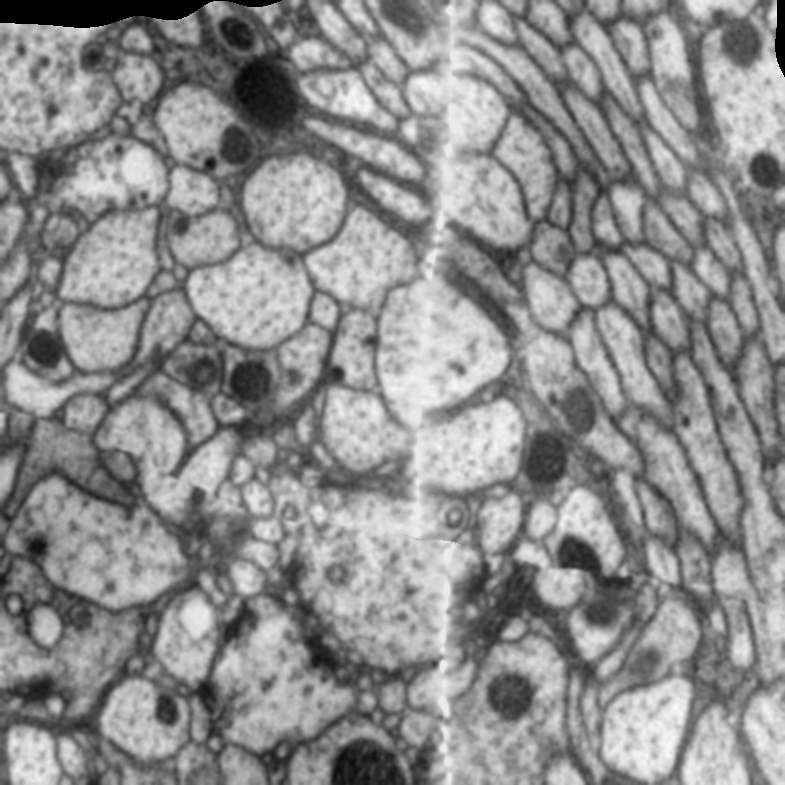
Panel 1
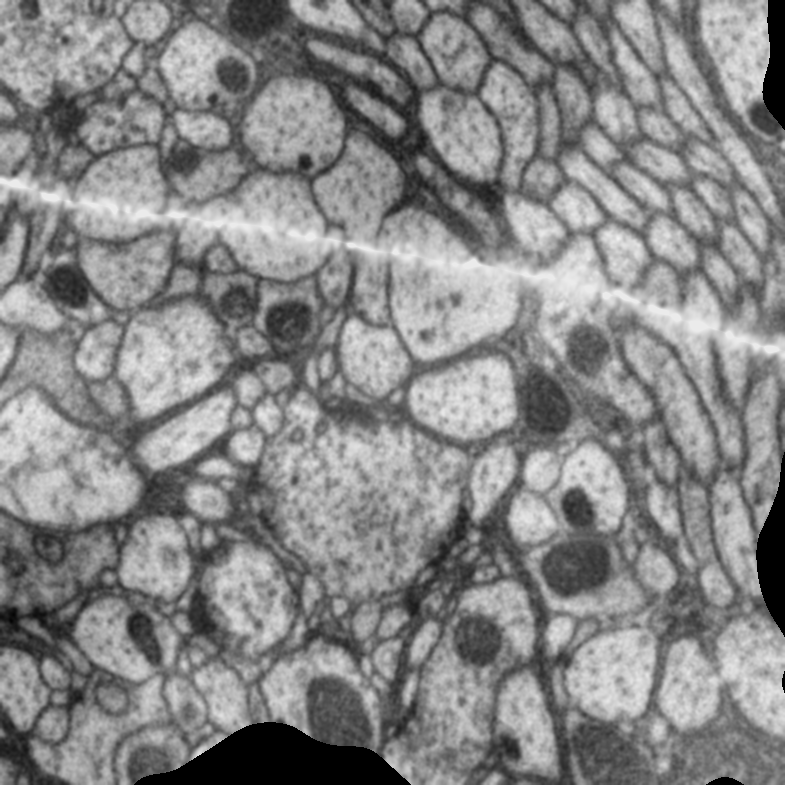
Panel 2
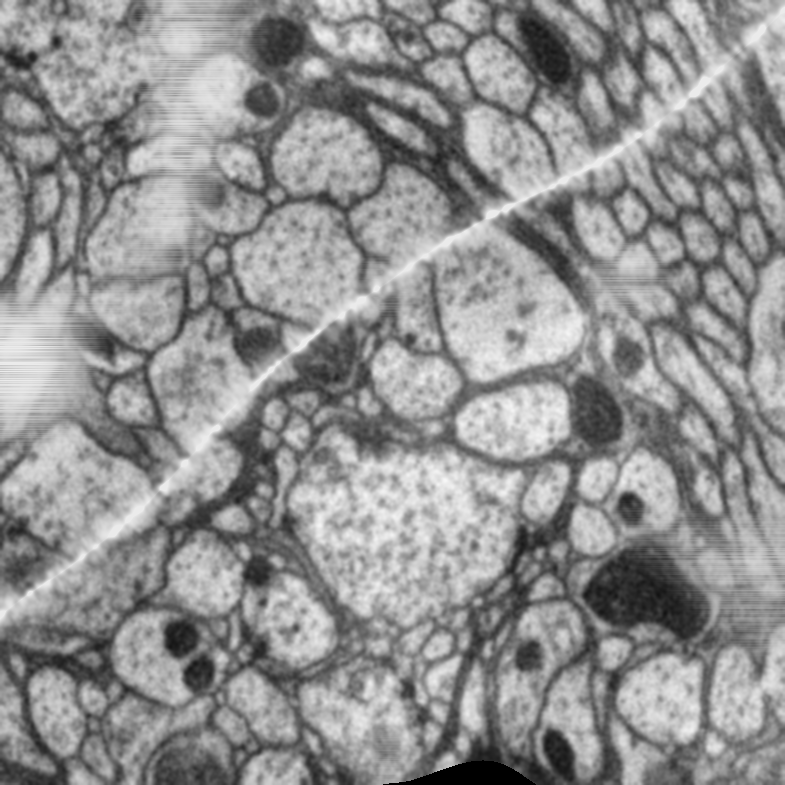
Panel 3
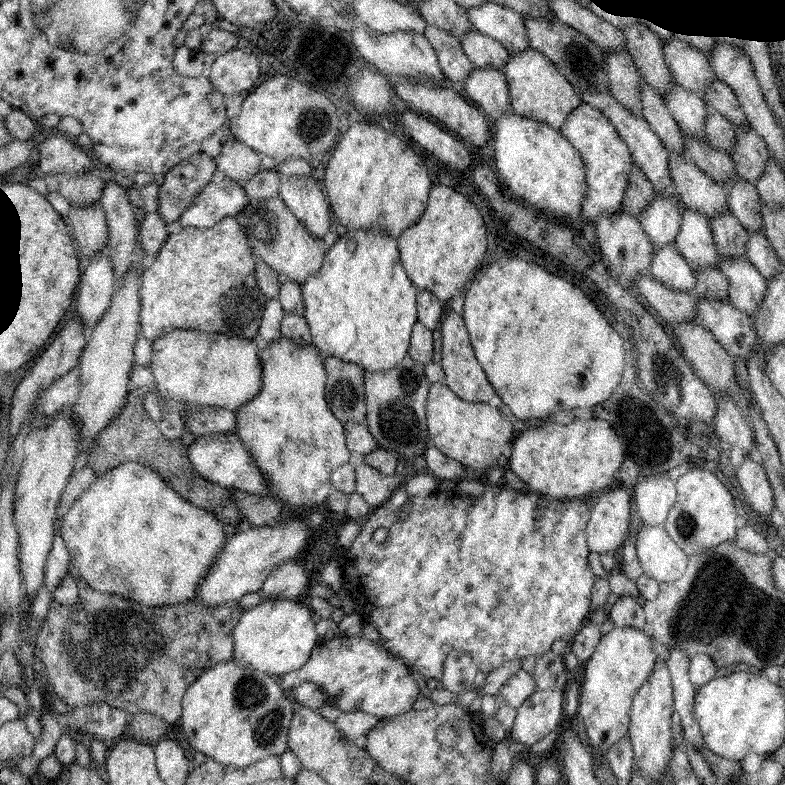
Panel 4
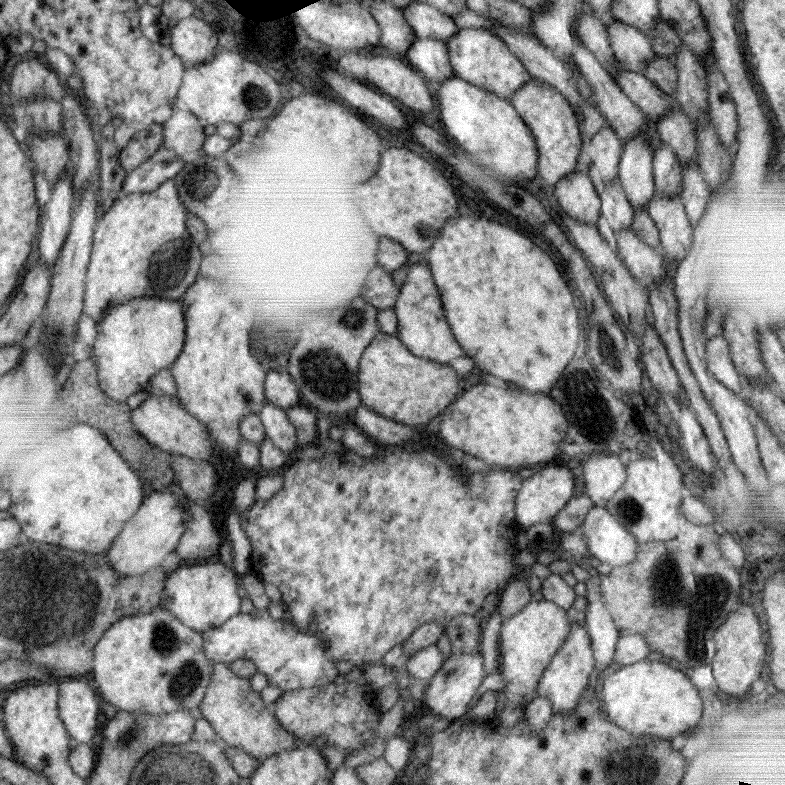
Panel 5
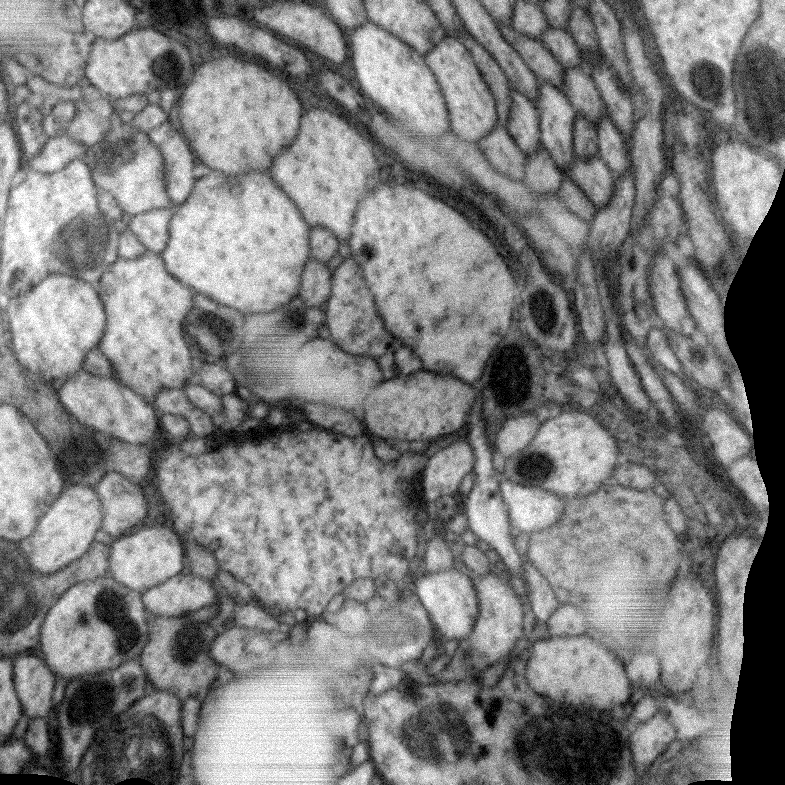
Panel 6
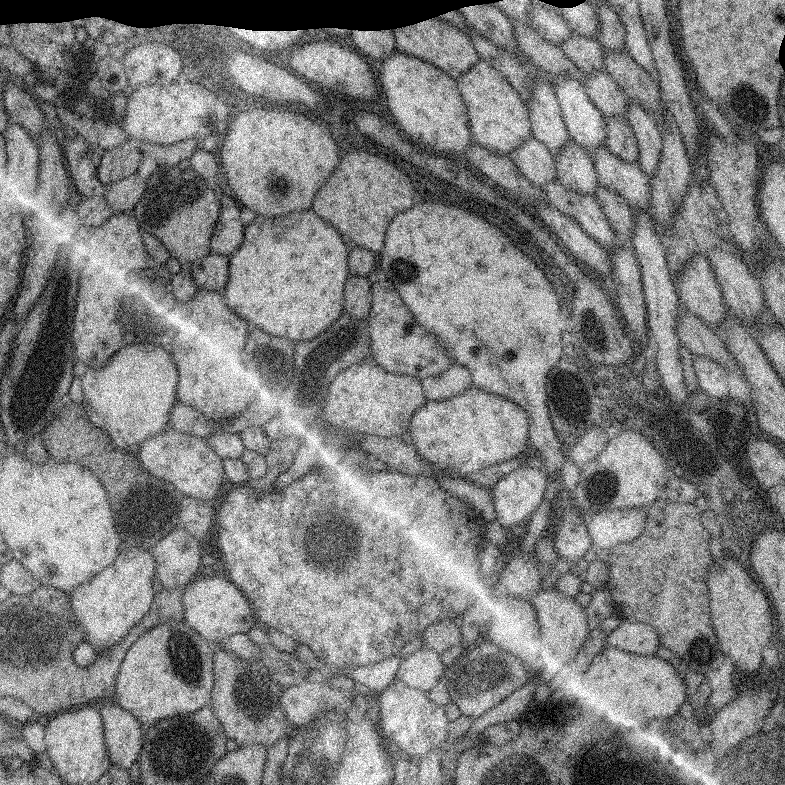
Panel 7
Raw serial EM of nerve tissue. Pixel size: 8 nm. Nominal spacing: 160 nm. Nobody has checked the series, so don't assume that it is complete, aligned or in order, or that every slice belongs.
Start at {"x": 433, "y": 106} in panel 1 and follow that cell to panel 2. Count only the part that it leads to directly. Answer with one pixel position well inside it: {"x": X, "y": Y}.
{"x": 408, "y": 14}

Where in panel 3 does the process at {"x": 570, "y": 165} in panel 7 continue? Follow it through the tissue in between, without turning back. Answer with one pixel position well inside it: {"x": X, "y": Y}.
{"x": 638, "y": 264}

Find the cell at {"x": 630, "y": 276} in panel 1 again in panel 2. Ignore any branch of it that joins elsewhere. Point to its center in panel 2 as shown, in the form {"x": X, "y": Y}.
{"x": 620, "y": 205}

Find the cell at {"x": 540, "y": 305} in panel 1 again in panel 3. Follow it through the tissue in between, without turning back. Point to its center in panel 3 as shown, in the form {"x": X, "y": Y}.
{"x": 593, "y": 222}

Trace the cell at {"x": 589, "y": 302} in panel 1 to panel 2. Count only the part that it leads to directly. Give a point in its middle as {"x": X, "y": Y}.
{"x": 574, "y": 204}

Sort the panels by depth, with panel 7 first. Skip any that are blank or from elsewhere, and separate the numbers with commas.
7, 6, 5, 4, 3, 2, 1

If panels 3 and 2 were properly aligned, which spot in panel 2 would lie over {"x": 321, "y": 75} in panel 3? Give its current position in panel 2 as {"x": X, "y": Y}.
{"x": 280, "y": 36}

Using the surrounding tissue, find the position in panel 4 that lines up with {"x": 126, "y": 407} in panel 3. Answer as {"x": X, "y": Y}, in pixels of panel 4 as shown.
{"x": 210, "y": 462}

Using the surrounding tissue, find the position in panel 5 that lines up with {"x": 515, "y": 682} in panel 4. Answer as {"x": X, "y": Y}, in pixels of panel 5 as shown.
{"x": 429, "y": 658}

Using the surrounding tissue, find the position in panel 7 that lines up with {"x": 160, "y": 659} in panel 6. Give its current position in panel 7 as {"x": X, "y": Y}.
{"x": 239, "y": 719}

